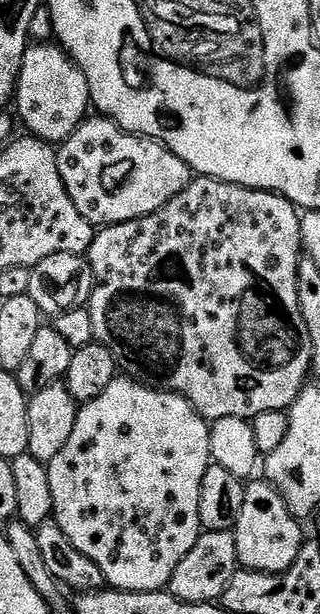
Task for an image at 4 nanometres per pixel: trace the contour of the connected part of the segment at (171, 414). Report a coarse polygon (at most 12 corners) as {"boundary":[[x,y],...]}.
{"boundary":[[116,378],[50,460],[53,523],[161,592],[204,531],[210,424]]}

